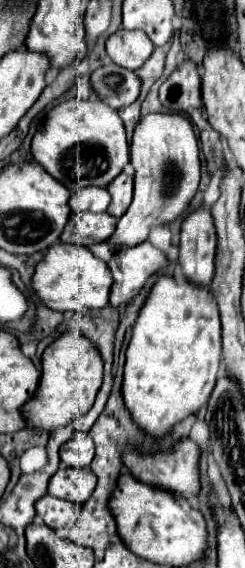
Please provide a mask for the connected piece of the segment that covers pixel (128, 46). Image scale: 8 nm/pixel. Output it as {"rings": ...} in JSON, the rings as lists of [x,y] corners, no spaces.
{"rings":[[[120,29],[112,33],[106,41],[106,53],[108,57],[126,69],[140,69],[144,61],[152,55],[154,45],[152,41],[144,35],[144,31],[126,31]]]}

